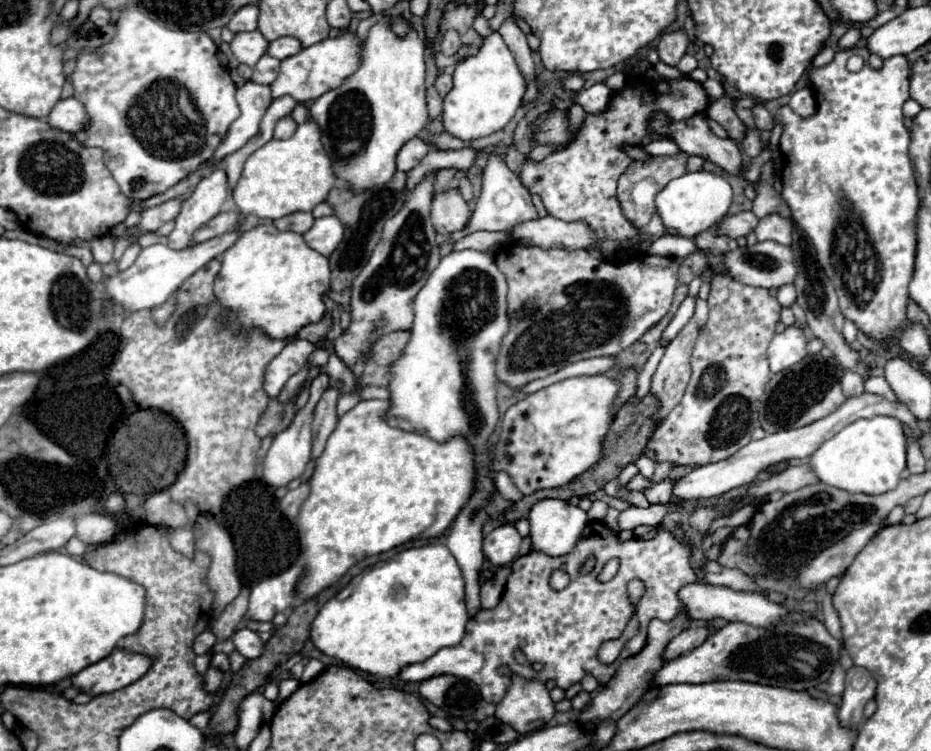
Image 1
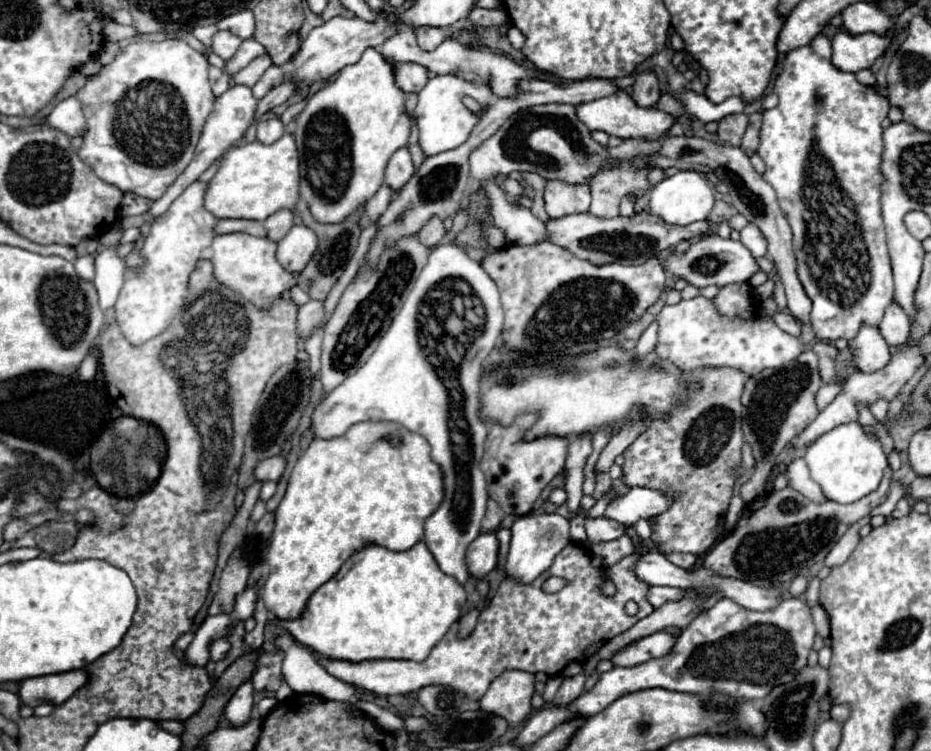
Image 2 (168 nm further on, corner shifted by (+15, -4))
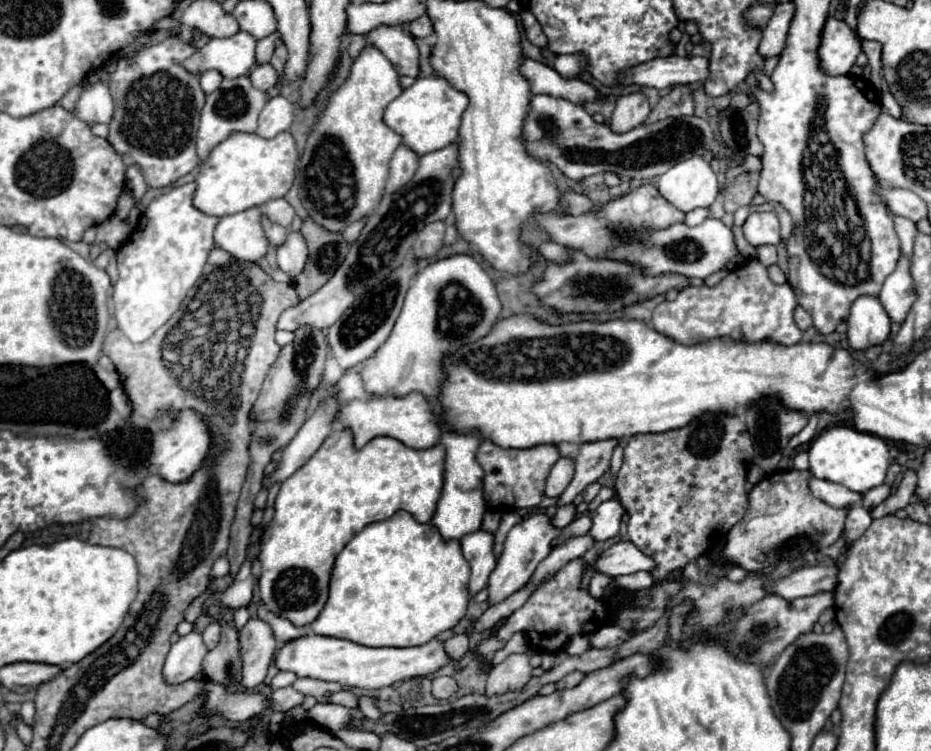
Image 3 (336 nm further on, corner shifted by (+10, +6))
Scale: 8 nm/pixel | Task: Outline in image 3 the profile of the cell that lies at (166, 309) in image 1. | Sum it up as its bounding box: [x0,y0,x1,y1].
[114,182,218,342]

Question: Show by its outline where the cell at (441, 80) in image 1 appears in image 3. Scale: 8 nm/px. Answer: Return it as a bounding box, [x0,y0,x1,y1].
[368,28,420,78]

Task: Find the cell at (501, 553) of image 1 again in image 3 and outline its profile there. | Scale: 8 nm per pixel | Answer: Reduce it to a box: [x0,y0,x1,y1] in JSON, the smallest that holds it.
[460,530,496,594]

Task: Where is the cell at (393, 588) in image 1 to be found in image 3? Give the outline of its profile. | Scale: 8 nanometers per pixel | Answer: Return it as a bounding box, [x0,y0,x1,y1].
[310,512,470,646]

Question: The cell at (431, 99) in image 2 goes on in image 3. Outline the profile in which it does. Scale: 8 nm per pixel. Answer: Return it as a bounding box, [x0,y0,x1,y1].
[384,74,468,156]

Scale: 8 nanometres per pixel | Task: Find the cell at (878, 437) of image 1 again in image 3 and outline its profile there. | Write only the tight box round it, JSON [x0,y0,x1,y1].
[808,424,890,494]

